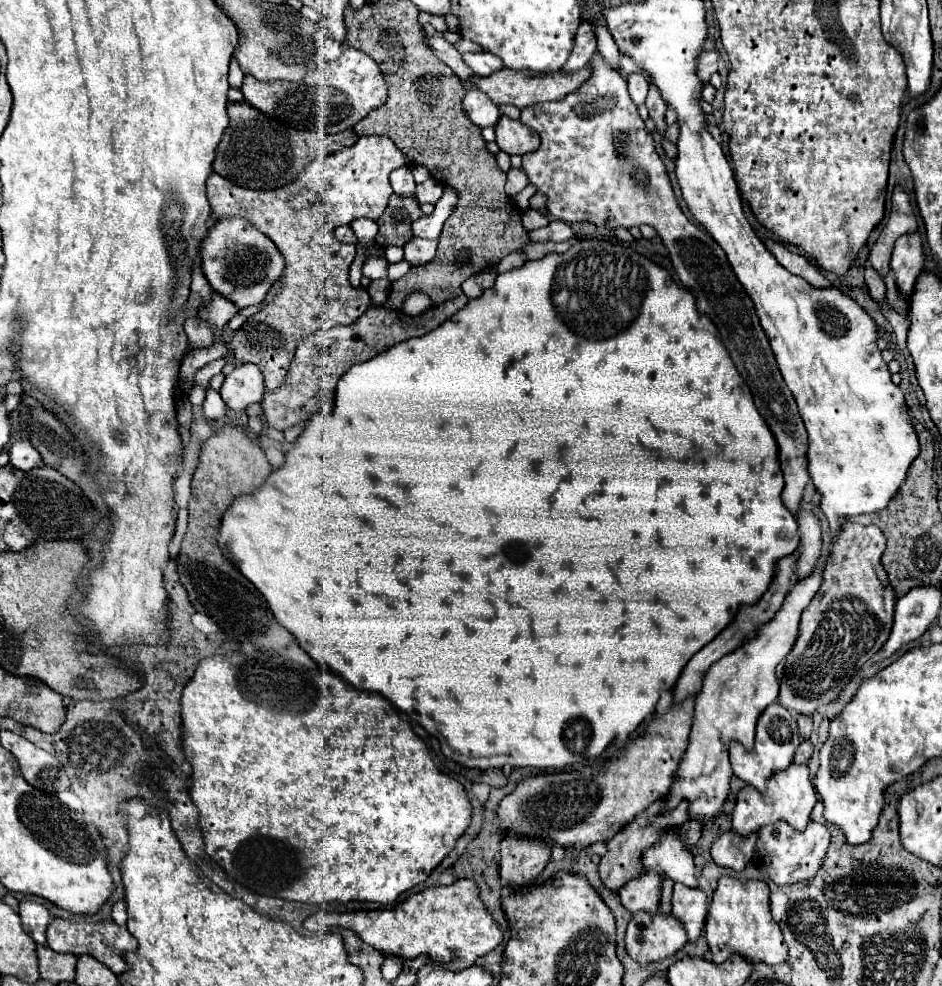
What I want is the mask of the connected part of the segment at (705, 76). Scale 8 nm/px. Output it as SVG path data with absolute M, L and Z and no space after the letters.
M702 52L698 58L698 76L702 80L710 80L710 76L718 70L718 52Z

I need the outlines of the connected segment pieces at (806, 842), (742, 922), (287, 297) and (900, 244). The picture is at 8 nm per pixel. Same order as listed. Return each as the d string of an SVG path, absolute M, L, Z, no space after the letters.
M778 820L776 824L760 828L752 862L764 876L768 876L772 882L780 886L794 882L808 882L810 878L816 876L828 844L830 844L830 830L824 824L810 820L808 828L794 830L790 824Z
M720 876L704 926L714 962L724 962L734 952L748 960L760 960L766 964L780 964L786 960L788 948L778 922L770 914L768 894L770 888L766 882L740 882L738 878Z
M360 136L354 146L312 160L292 184L280 190L240 188L218 174L208 178L212 218L246 218L262 234L272 238L286 258L286 270L276 298L258 314L250 316L232 338L234 358L260 366L268 390L276 390L284 382L298 340L316 330L348 326L370 306L368 292L356 290L348 282L356 246L338 242L334 230L356 218L378 220L392 194L388 174L404 164L404 156L388 136Z
M918 232L906 234L896 242L890 268L894 270L898 292L904 296L912 294L916 278L924 268L924 246Z

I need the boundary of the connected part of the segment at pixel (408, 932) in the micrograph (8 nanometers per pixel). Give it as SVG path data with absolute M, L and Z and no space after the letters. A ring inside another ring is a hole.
M456 880L450 886L426 888L404 902L384 910L356 910L356 912L318 912L304 922L306 930L320 932L328 926L342 926L354 930L364 942L384 954L402 958L416 958L428 954L434 962L448 962L450 970L472 966L480 956L494 950L504 932L492 918L488 906L480 900L480 888L474 880ZM456 958L454 964L450 960Z

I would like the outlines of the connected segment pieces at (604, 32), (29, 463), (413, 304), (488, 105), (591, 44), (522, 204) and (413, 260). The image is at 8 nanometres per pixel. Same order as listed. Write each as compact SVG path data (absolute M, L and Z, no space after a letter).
M598 14L598 50L600 50L600 54L608 60L608 64L612 64L614 68L618 68L620 66L620 52L618 52L618 46L614 44L614 40L612 40L612 34L608 32L608 28L606 28L606 22L604 22L604 16L602 14Z
M18 440L10 446L8 450L10 454L10 464L18 470L28 472L30 468L36 468L42 464L42 458L38 454L38 450L28 442L28 440Z
M412 292L406 296L404 304L402 304L402 310L408 312L408 316L418 316L420 312L428 310L432 306L432 300L428 294L424 292Z
M478 90L466 92L466 96L462 100L462 108L464 108L466 116L480 128L494 126L500 118L498 106L484 92L478 92Z
M582 22L580 28L578 28L578 34L576 34L576 46L568 58L568 62L564 64L564 74L570 74L570 72L576 72L580 68L584 68L588 64L588 60L592 58L596 50L596 38L590 30L590 24L588 22Z
M528 184L523 191L520 191L513 197L515 204L520 208L520 210L526 210L529 208L529 200L536 193L536 188L532 184Z
M412 238L406 246L404 246L404 258L412 264L412 266L420 266L420 264L428 264L434 258L438 240L422 240L422 238Z

